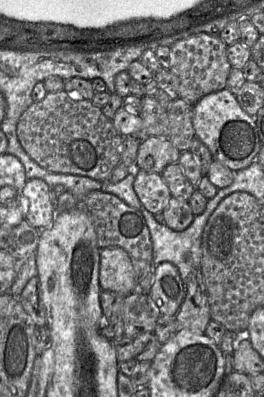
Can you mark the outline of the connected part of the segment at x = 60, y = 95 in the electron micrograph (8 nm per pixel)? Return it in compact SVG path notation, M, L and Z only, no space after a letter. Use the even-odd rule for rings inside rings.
M65 90L48 92L44 99L33 102L19 118L17 136L30 158L53 173L80 175L108 182L112 171L120 163L123 136L117 131L112 120L109 120L101 108L95 106L91 100L76 97Z

